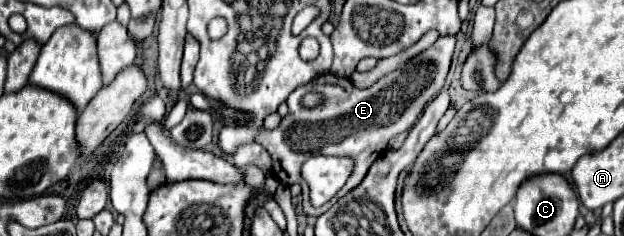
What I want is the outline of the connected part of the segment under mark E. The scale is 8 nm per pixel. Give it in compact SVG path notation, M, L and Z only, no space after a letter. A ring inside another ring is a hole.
M441 36L433 46L417 54L415 58L407 60L401 68L381 76L369 88L357 88L349 78L341 78L335 74L323 74L315 78L311 84L299 86L295 92L289 94L287 106L289 114L281 120L279 128L275 130L261 130L257 142L269 152L273 158L273 172L277 174L277 166L283 170L283 182L299 182L303 188L303 212L307 216L321 216L339 198L350 192L367 174L373 160L377 160L387 142L409 130L415 120L423 114L425 104L429 104L445 84L445 76L449 72L451 56L455 48L455 36ZM309 92L317 92L323 96L323 102L315 108L301 106L301 98ZM333 120L333 128L317 128L319 122ZM311 156L343 156L354 160L354 169L345 185L323 208L313 208L309 202L309 188L305 180L299 176L301 164Z

